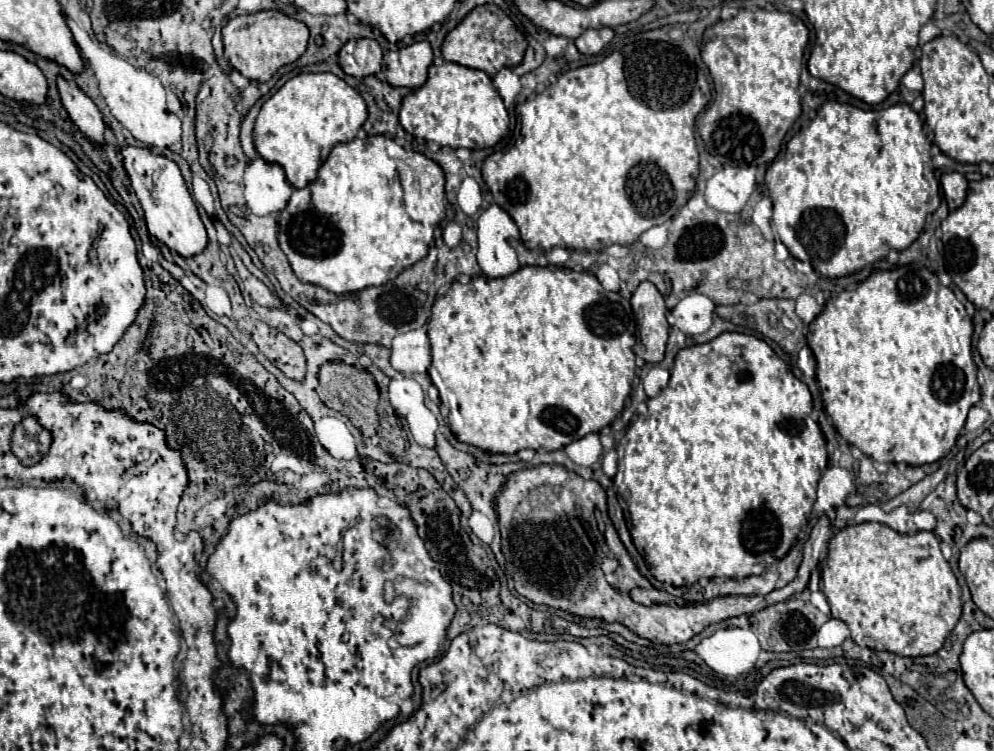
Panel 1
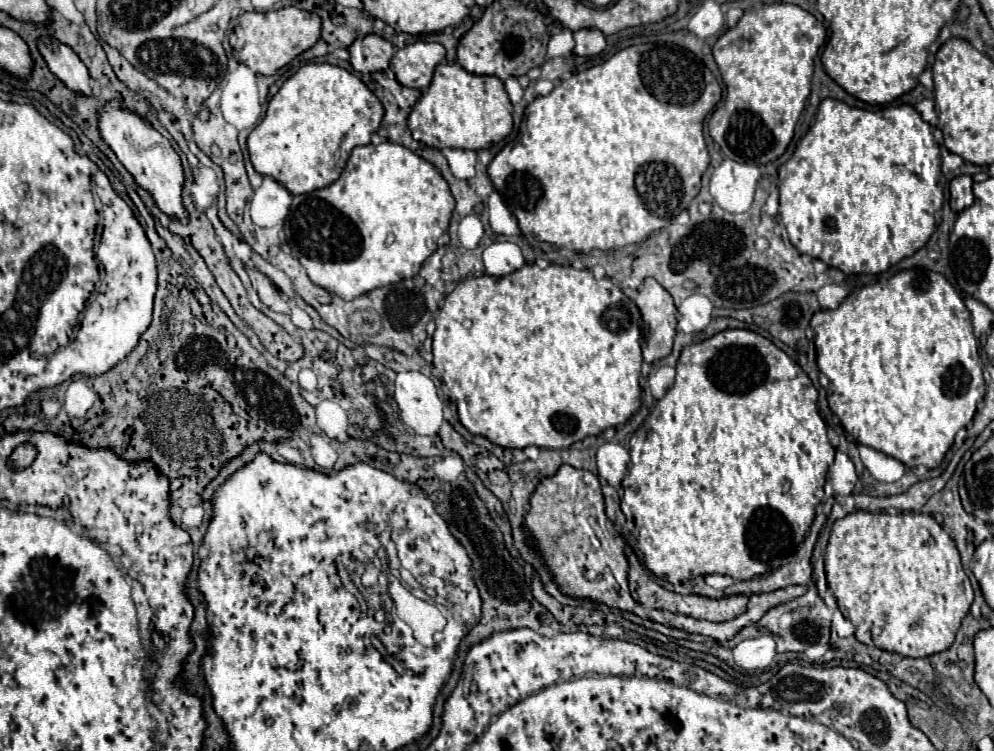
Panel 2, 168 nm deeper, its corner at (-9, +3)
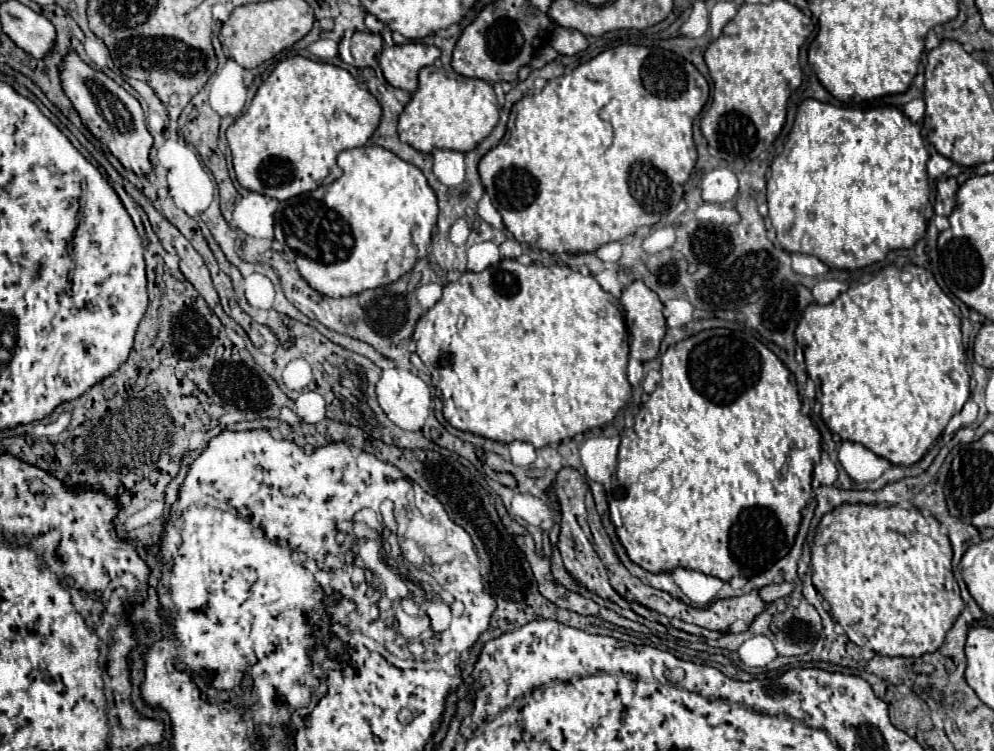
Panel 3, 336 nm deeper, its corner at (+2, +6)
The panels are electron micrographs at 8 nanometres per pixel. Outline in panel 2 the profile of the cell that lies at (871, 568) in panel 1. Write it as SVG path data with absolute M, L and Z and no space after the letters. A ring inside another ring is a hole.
M856 510L856 512L850 512L846 518L842 520L836 520L834 526L832 526L832 534L830 534L830 540L828 540L828 548L826 548L826 554L824 554L824 568L826 568L826 580L828 580L828 588L832 590L836 602L838 602L838 608L840 612L844 614L846 620L850 620L854 626L856 626L856 638L862 642L862 644L868 644L868 646L878 646L882 650L888 650L888 652L896 652L896 654L902 654L902 656L908 656L908 658L924 658L924 656L930 656L930 654L936 654L936 652L942 652L946 648L952 646L954 642L954 636L960 628L960 622L962 618L968 614L970 610L970 604L974 600L974 592L972 592L972 586L970 586L970 580L968 576L964 574L962 570L962 564L960 564L960 554L956 550L956 544L954 540L950 538L950 534L928 514L912 514L912 512L900 512L900 514L886 514L886 512L864 512L864 510Z

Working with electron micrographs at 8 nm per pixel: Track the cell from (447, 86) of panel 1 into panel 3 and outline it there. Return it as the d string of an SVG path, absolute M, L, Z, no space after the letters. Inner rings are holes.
M429 65L419 73L419 87L399 115L397 131L403 143L409 143L423 153L431 153L433 149L467 153L491 135L497 121L497 97L487 81L463 77L455 71Z

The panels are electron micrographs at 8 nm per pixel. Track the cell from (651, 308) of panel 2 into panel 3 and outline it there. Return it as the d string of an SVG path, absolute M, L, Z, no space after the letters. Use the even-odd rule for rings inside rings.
M633 281L623 289L619 301L625 307L631 357L639 361L655 359L667 331L665 317L661 313L663 303L659 301L657 293L651 291L643 281Z

